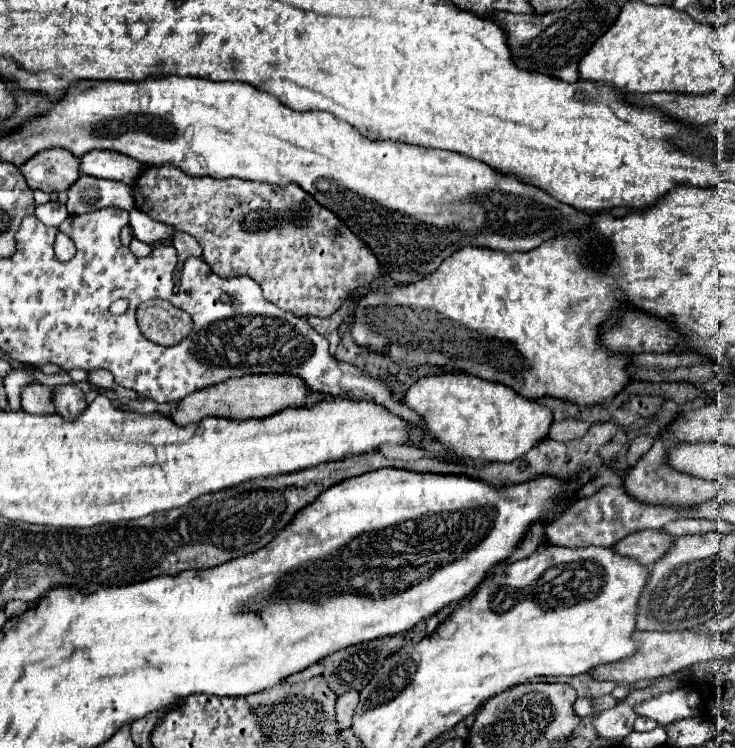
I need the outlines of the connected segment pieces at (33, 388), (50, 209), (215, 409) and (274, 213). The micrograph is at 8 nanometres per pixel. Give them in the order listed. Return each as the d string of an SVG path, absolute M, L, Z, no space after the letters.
M31 384L21 394L23 410L31 414L53 414L55 406L51 404L51 388L43 384Z
M47 202L47 204L41 204L41 206L35 208L35 216L37 216L43 224L57 228L57 226L69 216L69 212L67 212L67 208L65 208L63 204L59 204L59 202Z
M249 374L241 378L231 378L221 384L215 384L211 388L203 388L203 392L193 392L191 396L183 398L179 404L179 410L171 414L171 420L177 424L187 422L199 422L205 416L225 416L225 418L265 418L275 412L281 412L285 408L303 406L305 398L311 394L307 384L289 374Z
M173 164L145 166L135 182L135 206L149 214L153 220L171 224L175 230L191 234L203 248L203 260L221 278L249 276L261 284L265 298L279 306L281 310L293 312L295 316L331 316L343 300L353 294L359 286L371 284L379 276L379 262L365 248L357 236L327 208L315 202L313 196L303 192L299 184L289 184L285 188L253 182L241 178L215 180L211 176L189 176Z

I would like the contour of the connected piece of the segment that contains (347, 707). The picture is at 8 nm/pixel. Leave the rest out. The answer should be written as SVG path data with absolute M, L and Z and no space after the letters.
M347 692L347 694L343 694L343 696L337 698L335 718L337 718L339 730L349 728L349 724L351 724L351 712L355 710L357 702L359 702L359 692Z

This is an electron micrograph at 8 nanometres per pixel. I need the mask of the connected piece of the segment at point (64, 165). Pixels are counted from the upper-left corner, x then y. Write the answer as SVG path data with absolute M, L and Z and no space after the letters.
M61 148L43 150L21 166L21 174L25 176L31 190L69 190L73 180L79 176L79 158Z

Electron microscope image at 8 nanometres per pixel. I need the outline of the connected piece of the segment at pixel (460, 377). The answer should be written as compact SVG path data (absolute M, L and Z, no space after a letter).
M441 374L441 376L423 376L419 378L403 398L403 404L421 414L427 436L435 438L447 452L451 452L455 458L459 456L461 462L473 462L473 460L487 460L487 462L511 462L523 454L527 454L539 440L543 440L549 432L549 426L553 422L551 410L547 406L541 406L533 400L527 400L519 396L515 390L485 382L481 378L473 378L467 374Z

